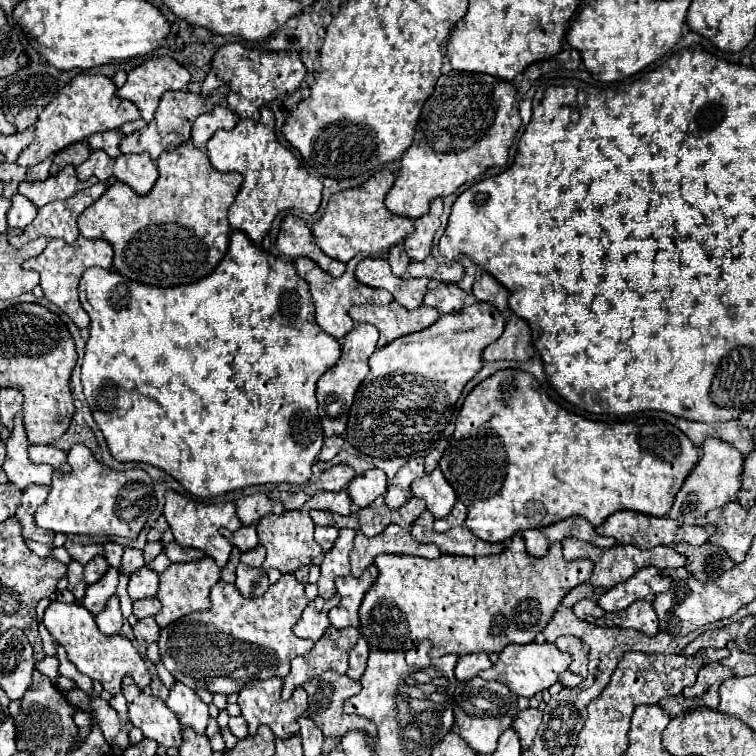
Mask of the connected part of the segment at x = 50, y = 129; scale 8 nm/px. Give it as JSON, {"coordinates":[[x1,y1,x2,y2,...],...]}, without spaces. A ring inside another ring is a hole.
{"coordinates":[[103,74,75,76,67,86,61,88,59,96,51,100,51,104,47,104,47,108,43,108,43,112,39,114,39,120,35,124,37,138,29,148,25,148,25,152,21,152,17,164,23,168,35,166,43,162,47,156,57,154,59,150,67,148,69,144,87,140,95,132,115,130,125,122,141,118,135,104,131,104,129,100,121,100,115,92,117,92,117,86,113,84,111,78]]}

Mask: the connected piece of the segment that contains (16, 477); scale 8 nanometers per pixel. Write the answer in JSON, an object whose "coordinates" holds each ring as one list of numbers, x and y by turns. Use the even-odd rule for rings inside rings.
{"coordinates":[[21,414,15,416,15,426,5,444,7,444,7,460,3,468,5,468,5,474,9,476,9,482,17,484,21,490,31,484,47,484,47,486,51,484,53,470,43,464,31,464,27,456,29,442,25,436]]}

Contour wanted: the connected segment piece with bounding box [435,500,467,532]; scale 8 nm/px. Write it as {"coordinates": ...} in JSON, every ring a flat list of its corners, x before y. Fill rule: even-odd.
{"coordinates":[[457,500,453,510,445,518,435,520,435,532,445,532,445,530,449,530,453,526,463,526,465,516,467,516,467,508,465,508,465,504,461,500]]}

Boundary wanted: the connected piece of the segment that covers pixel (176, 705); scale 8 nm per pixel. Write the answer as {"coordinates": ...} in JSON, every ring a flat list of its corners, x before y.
{"coordinates":[[177,682,169,692,167,706,177,714,179,724,183,728,193,728,195,732,205,734,205,728,207,728,207,722,209,722,207,704,203,704,195,696,195,692,191,692,191,688]]}

